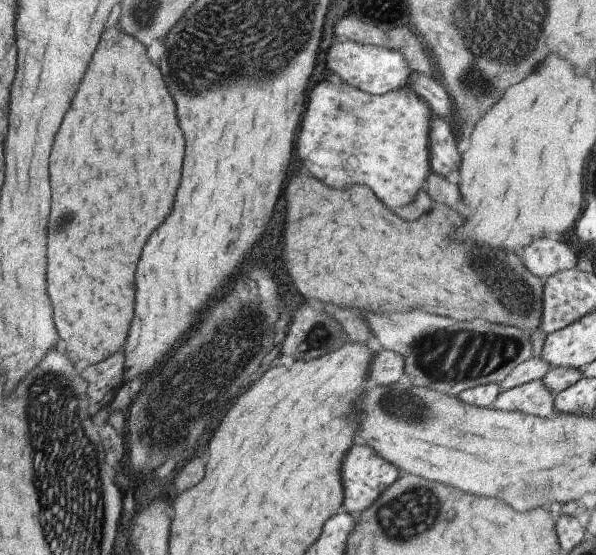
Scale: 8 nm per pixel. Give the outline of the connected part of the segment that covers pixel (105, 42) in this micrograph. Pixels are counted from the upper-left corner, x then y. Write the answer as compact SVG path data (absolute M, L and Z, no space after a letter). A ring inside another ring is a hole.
M114 24L100 36L86 74L64 116L64 124L60 124L60 132L54 136L48 163L52 236L48 236L46 292L52 300L58 338L64 342L66 352L72 352L78 362L84 362L84 367L96 366L114 354L126 338L134 304L134 266L148 234L170 210L180 180L182 154L184 136L158 66L148 60L146 50L138 40L124 34L120 26ZM98 246L106 246L108 254L96 254Z

